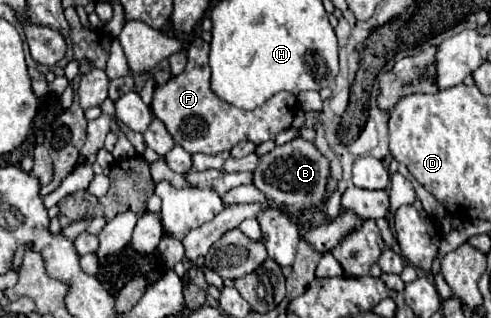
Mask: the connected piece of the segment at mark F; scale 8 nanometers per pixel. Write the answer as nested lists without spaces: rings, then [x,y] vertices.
[[[194,39],[188,49],[188,65],[182,75],[170,79],[166,85],[154,91],[152,111],[166,125],[168,133],[182,145],[188,153],[204,153],[218,155],[222,151],[230,151],[240,141],[252,141],[260,145],[264,141],[276,139],[276,135],[288,127],[292,127],[292,119],[298,111],[296,95],[282,91],[264,101],[260,107],[252,111],[238,109],[222,99],[218,99],[210,89],[210,65],[208,65],[210,45],[204,39]]]

